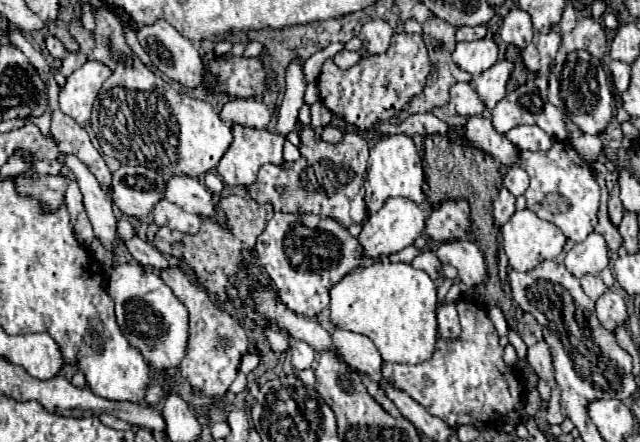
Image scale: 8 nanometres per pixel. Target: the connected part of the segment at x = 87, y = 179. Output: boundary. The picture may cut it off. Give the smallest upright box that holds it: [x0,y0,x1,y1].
[66,156,122,252]

